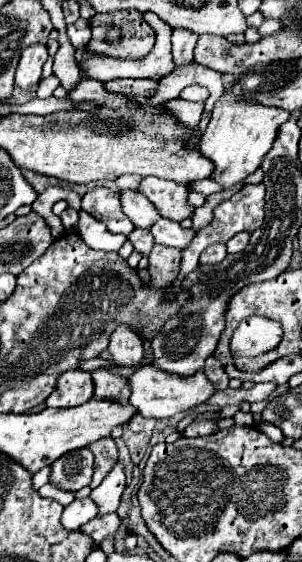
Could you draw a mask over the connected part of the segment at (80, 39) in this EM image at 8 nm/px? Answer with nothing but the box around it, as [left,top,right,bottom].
[67,18,91,50]

